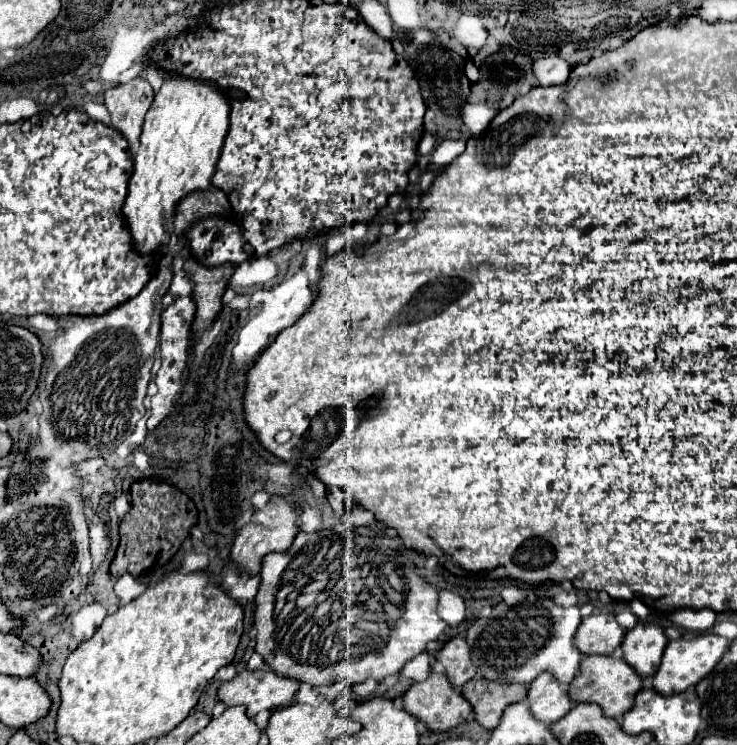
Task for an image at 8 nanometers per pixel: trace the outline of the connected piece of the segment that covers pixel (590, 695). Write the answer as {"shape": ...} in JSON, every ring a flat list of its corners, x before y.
{"shape":[[585,655,581,661,581,673,571,681,567,693,569,693,569,697,573,697,575,703,597,703,605,711,605,717,619,719,633,707,635,695,641,687,643,687,643,679,623,661,621,655]]}

